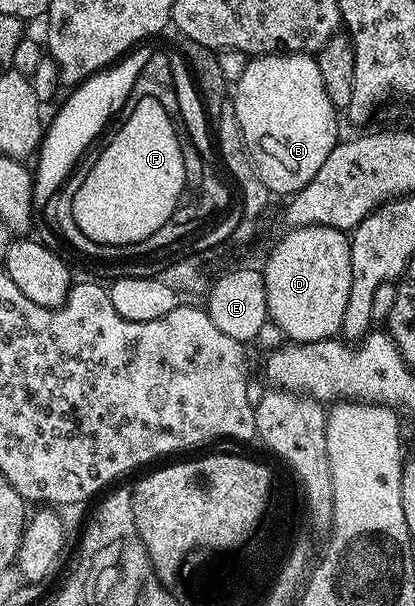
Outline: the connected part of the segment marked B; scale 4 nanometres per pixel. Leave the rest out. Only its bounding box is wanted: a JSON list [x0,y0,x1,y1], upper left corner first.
[230,52,338,198]

